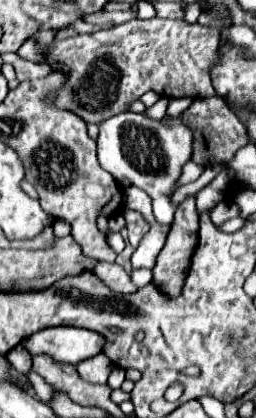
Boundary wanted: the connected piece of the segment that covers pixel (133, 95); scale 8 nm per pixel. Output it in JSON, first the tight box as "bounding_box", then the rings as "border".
{"bounding_box":[34,18,220,124],"border":[[[150,18],[130,20],[104,32],[66,38],[62,42],[54,42],[54,32],[40,32],[34,38],[52,46],[48,50],[46,64],[60,60],[70,68],[68,82],[56,104],[72,110],[86,122],[100,124],[102,120],[124,112],[130,100],[140,98],[148,90],[167,98],[216,96],[210,72],[220,60],[218,32],[200,24]]]}

